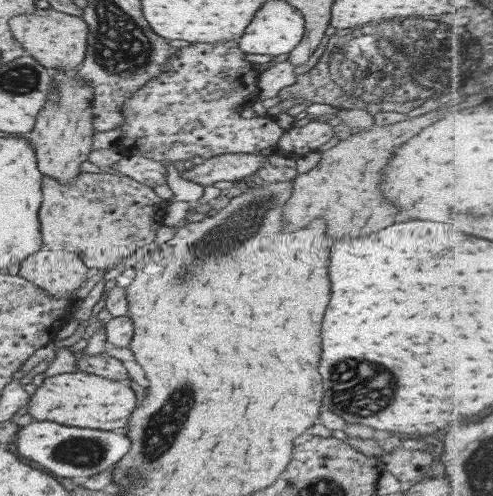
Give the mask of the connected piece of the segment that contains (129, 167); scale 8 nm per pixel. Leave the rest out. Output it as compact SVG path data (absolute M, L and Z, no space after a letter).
M146 156L122 157L111 167L122 175L151 187L162 185L166 181L164 165Z

